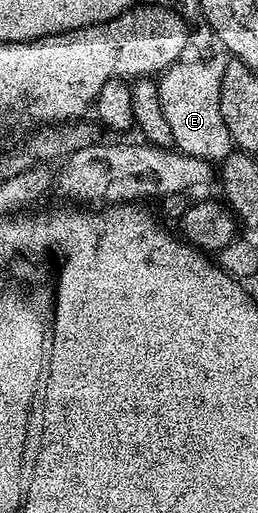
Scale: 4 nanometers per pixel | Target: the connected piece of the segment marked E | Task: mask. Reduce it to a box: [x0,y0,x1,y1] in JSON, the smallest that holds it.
[159,55,233,162]

